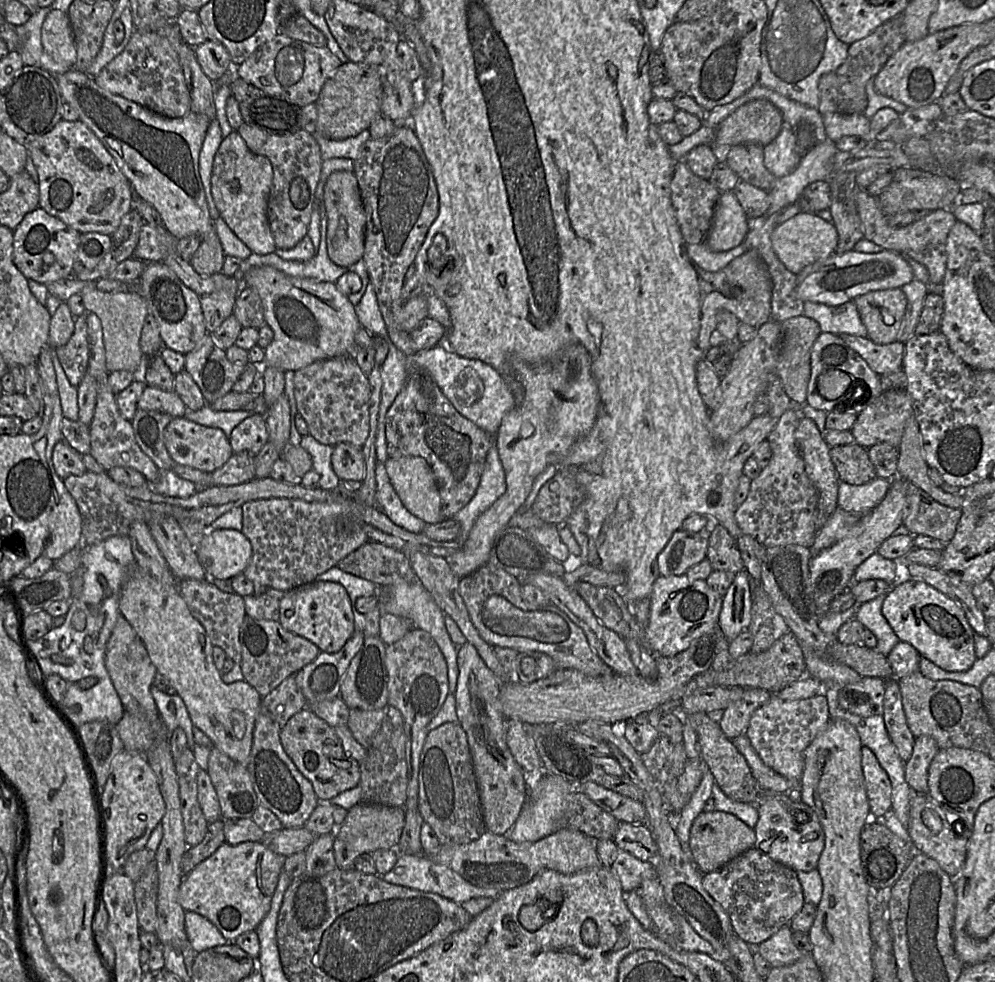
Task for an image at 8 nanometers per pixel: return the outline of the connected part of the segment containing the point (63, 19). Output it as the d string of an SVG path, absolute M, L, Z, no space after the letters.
M50 11L41 27L41 44L43 50L61 65L74 65L76 48L74 36L66 12Z

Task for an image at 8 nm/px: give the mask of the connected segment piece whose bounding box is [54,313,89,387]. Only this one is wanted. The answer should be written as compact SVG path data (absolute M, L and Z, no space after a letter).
M87 314L75 317L75 327L68 342L54 349L69 382L78 387L87 373L89 347L86 325Z

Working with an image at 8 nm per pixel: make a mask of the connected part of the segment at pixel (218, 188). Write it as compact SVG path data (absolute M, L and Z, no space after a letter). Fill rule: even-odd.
M237 131L223 138L213 161L213 200L220 218L257 255L271 254L277 249L267 218L267 202L272 181L273 168L268 158L252 153Z

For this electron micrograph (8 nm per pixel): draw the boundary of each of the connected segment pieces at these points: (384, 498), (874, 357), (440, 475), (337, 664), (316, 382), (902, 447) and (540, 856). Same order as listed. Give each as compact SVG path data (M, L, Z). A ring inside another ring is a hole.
M385 463L375 469L377 506L397 526L411 533L422 533L427 523L411 514L402 504L387 474Z
M839 334L845 343L855 350L878 375L890 374L903 368L905 345L895 340L889 344L877 344L867 336Z
M423 368L411 369L405 385L387 411L385 437L389 458L417 456L424 458L428 462L436 478L444 519L454 518L474 497L492 444L492 437L460 414L443 394L432 376Z
M354 632L339 651L320 652L311 663L295 673L295 680L308 706L339 695L344 674L364 641L362 632Z
M351 356L317 361L294 372L297 411L306 421L309 434L325 445L365 444L370 432L371 392L368 377Z
M912 415L905 424L898 447L898 478L912 482L940 504L960 509L963 501L962 495L946 493L934 485L928 477L928 470L929 466L922 455L919 426L915 415Z
M571 829L559 830L533 843L516 843L486 831L468 844L441 846L435 854L426 855L450 867L474 886L505 892L525 885L544 870L574 874L601 866L597 843L597 839Z

